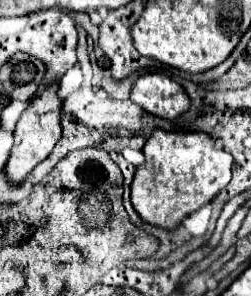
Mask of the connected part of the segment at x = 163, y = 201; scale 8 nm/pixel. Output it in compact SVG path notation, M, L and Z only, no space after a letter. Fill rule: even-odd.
M155 128L143 146L145 162L137 166L131 184L131 202L149 224L173 230L185 216L209 204L231 180L233 156L215 148L207 132L165 132Z

